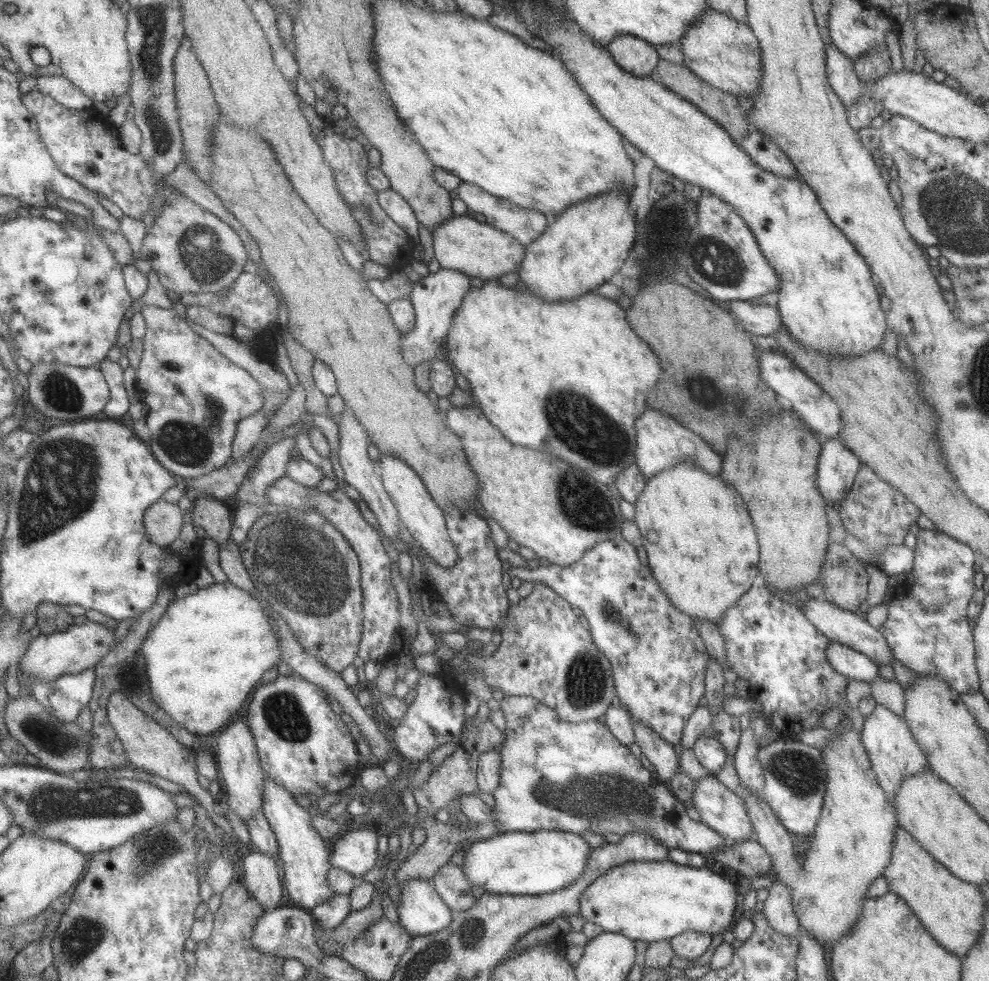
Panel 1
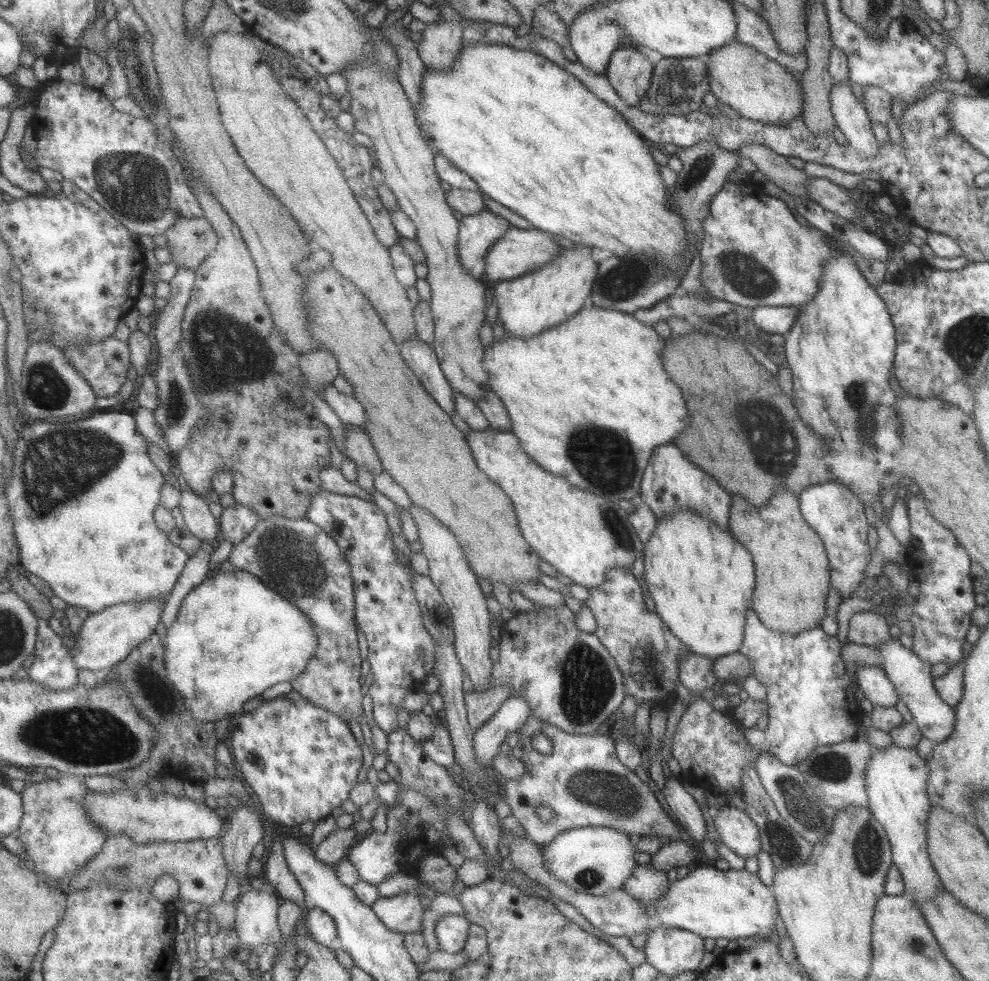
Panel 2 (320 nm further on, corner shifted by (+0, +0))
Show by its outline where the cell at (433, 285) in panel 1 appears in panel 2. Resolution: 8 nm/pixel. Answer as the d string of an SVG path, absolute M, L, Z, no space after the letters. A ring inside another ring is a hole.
M483 208L458 220L458 255L463 268L482 279L484 260L491 245L512 226L505 218Z

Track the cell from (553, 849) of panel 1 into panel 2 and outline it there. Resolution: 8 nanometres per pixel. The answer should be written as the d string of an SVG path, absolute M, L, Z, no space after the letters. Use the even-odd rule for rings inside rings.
M609 826L573 827L559 833L547 846L540 846L541 860L547 874L567 884L569 888L591 896L606 895L610 891L621 889L637 862L633 858L635 850L634 836L617 832Z

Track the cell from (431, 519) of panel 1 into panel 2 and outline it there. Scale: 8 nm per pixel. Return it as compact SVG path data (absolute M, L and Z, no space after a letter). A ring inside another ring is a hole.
M413 506L408 509L416 524L418 540L421 543L421 552L428 561L427 576L437 587L443 602L448 606L451 617L451 626L454 633L452 640L453 650L460 664L462 672L469 676L473 692L483 692L489 686L492 661L489 657L489 648L492 646L489 612L485 606L485 595L477 585L476 574L469 568L459 543L448 528L437 522L426 510Z

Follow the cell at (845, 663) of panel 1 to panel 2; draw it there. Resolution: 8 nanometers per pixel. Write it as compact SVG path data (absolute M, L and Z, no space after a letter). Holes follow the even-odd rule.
M857 666L855 676L858 688L873 707L891 708L895 706L898 694L881 667Z

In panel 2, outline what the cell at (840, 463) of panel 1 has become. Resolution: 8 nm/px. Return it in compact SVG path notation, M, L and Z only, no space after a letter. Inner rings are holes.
M834 480L822 484L811 485L803 489L798 497L798 507L811 530L816 532L823 543L828 560L830 589L836 590L841 600L860 594L860 582L868 585L870 579L865 577L865 568L869 562L869 546L867 545L867 521L863 513L863 503L839 482Z

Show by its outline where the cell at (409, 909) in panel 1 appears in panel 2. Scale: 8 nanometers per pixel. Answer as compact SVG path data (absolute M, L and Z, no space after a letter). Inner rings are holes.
M448 914L439 918L434 927L434 935L438 940L438 948L446 953L462 950L468 935L470 923L465 917Z

